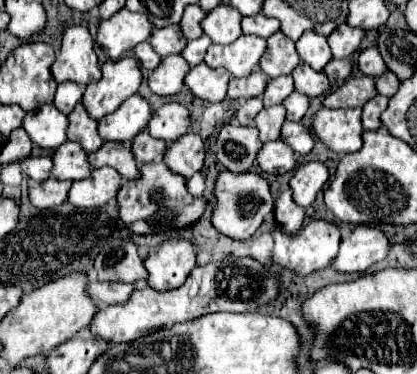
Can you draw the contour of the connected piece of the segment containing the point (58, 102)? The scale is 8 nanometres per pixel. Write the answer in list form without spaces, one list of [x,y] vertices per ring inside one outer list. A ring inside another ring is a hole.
[[[61,82],[57,86],[53,104],[55,104],[55,108],[59,112],[63,112],[67,116],[67,114],[71,114],[75,104],[81,102],[81,96],[83,96],[83,88],[79,84],[75,84],[75,82]]]

